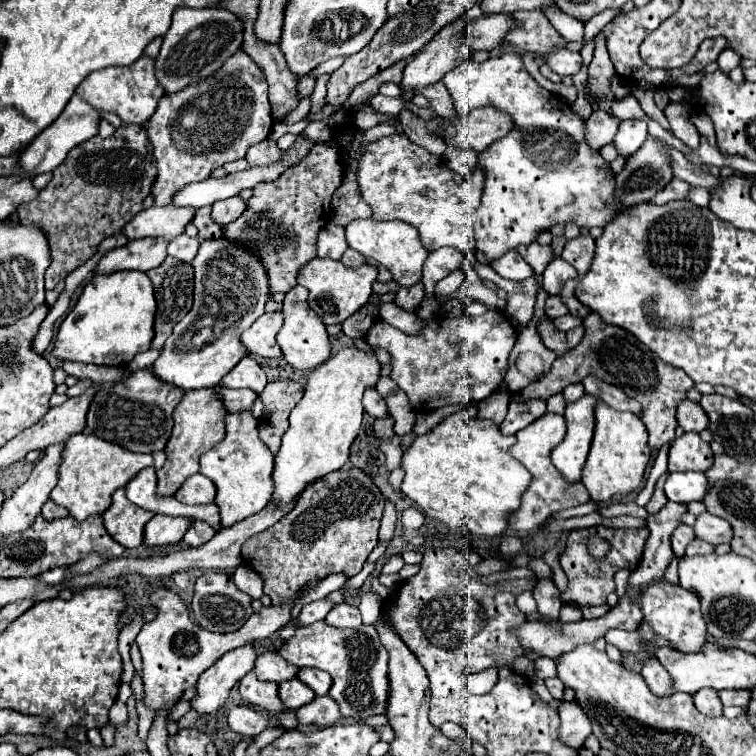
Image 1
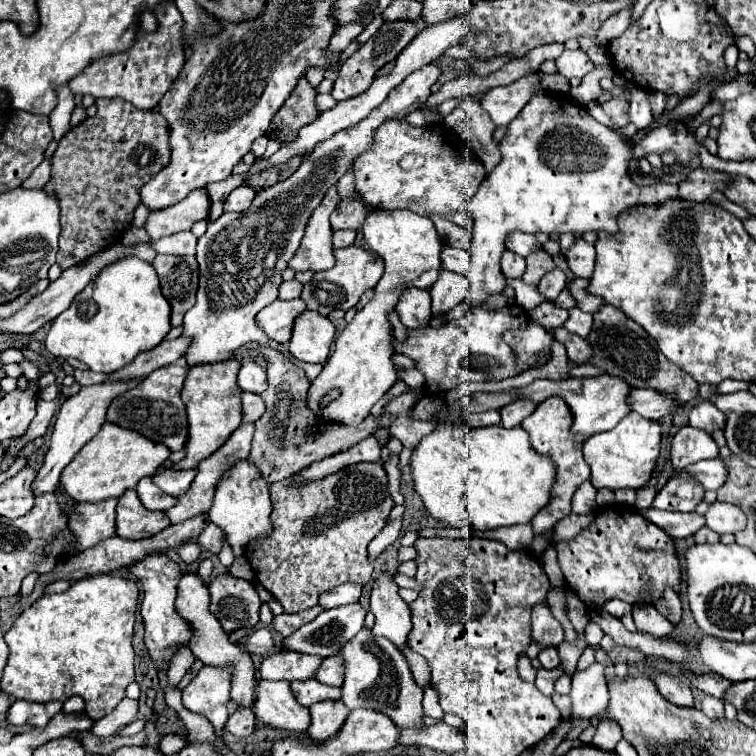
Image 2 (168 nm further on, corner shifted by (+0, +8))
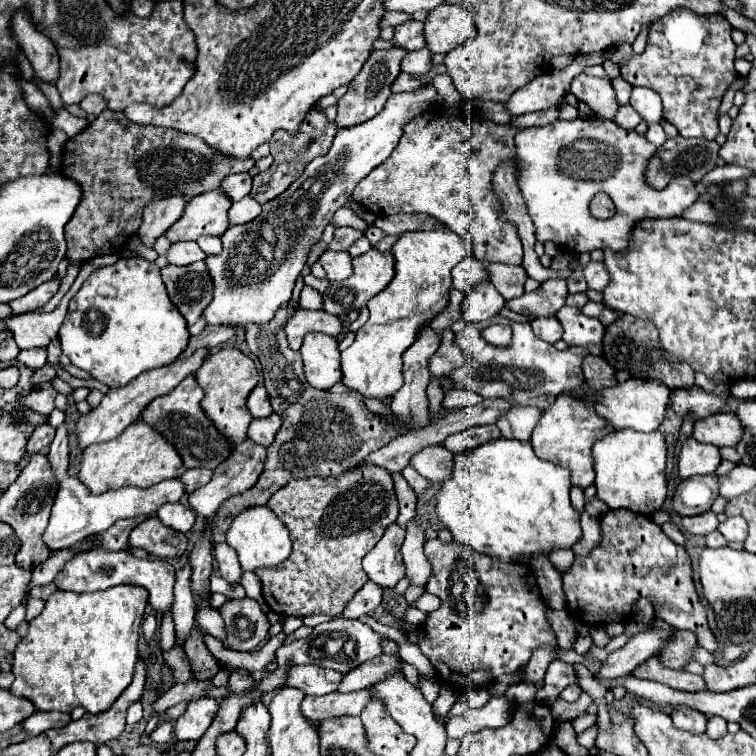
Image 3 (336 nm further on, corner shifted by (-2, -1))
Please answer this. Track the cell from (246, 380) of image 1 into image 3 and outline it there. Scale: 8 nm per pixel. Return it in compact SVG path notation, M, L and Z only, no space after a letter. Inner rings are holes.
M258 383L258 385L250 391L250 395L248 395L248 399L246 399L246 405L248 405L248 409L250 409L250 413L252 413L254 417L268 417L268 415L272 413L270 399L268 399L268 393L266 393L266 389L264 389L262 383Z

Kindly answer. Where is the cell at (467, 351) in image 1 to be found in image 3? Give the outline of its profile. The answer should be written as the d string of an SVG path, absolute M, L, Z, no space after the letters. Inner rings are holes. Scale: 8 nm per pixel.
M496 317L494 323L510 325L514 331L512 343L504 349L490 345L482 337L482 329L492 325L492 321L466 323L464 331L454 337L454 343L462 349L462 353L466 357L466 363L448 375L454 389L474 391L474 393L482 395L484 399L496 399L496 397L516 399L518 405L534 405L538 409L544 409L560 393L584 383L584 375L582 375L582 367L580 367L580 363L586 355L584 347L568 347L564 351L558 351L554 345L536 339L528 321L512 323L508 319Z

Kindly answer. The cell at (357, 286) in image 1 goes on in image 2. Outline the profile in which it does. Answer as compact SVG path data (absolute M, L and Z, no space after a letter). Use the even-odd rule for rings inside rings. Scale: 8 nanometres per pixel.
M362 246L340 248L334 252L334 256L336 256L336 266L330 270L324 270L324 272L316 272L312 282L304 284L304 290L300 294L300 298L308 304L308 308L320 312L322 316L328 316L336 308L350 310L352 306L356 306L360 296L366 290L374 288L384 274L382 258L376 258L370 250L366 250Z

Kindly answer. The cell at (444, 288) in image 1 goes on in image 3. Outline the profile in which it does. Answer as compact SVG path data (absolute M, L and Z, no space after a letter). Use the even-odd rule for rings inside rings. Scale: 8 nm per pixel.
M450 289L450 301L446 305L446 309L442 313L438 313L432 321L430 327L440 333L442 329L450 327L454 321L458 321L462 317L462 301L464 301L464 293L460 293L458 289Z

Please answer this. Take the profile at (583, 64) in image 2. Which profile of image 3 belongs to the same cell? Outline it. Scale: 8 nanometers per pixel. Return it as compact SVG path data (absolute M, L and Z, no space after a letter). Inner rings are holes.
M580 73L572 79L570 93L574 93L580 101L586 101L592 107L592 111L604 119L612 119L618 111L614 89L608 79Z

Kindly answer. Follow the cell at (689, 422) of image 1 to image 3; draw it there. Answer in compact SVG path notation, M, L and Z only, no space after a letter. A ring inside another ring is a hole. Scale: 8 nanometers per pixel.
M714 413L694 423L692 437L716 447L734 447L736 439L740 439L740 421L734 413Z

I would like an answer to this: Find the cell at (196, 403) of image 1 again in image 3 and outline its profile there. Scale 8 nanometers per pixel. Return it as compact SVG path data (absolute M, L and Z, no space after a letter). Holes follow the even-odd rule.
M222 349L212 355L208 355L202 363L202 367L196 371L196 381L204 389L204 399L200 401L200 407L204 415L212 421L216 431L234 447L246 439L248 423L252 419L248 407L246 407L246 397L252 387L258 383L258 371L256 365L250 357L246 357L238 349Z

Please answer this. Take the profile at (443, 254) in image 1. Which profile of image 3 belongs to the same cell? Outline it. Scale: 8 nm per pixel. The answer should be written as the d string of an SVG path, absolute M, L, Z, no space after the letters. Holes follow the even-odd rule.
M472 255L464 257L454 269L452 269L452 285L462 291L464 295L480 281L486 279L486 271L484 265L480 261L476 261Z

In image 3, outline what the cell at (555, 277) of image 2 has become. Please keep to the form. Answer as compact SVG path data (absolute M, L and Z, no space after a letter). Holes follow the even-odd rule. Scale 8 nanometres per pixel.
M550 279L548 283L542 283L536 291L532 293L524 293L516 299L506 301L506 307L514 313L520 315L556 315L560 311L560 307L564 305L564 299L568 295L566 289L566 281L562 279Z

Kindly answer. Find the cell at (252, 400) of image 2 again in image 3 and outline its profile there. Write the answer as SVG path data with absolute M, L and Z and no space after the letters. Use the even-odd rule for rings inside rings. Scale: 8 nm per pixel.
M274 413L262 419L252 419L248 427L248 439L266 447L266 443L272 443L278 429L280 429L280 417L276 417Z

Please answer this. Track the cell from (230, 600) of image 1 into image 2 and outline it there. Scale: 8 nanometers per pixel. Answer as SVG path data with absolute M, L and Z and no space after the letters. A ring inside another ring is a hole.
M222 574L210 580L208 590L212 596L210 612L220 620L226 632L240 630L242 626L254 628L260 622L258 612L262 602L250 582Z

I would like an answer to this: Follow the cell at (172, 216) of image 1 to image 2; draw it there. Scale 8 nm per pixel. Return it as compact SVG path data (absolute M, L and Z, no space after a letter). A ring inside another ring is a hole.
M206 188L192 190L182 202L168 206L166 210L150 212L146 220L146 230L152 240L190 230L194 222L206 220L206 214L210 210L210 198L206 198Z

